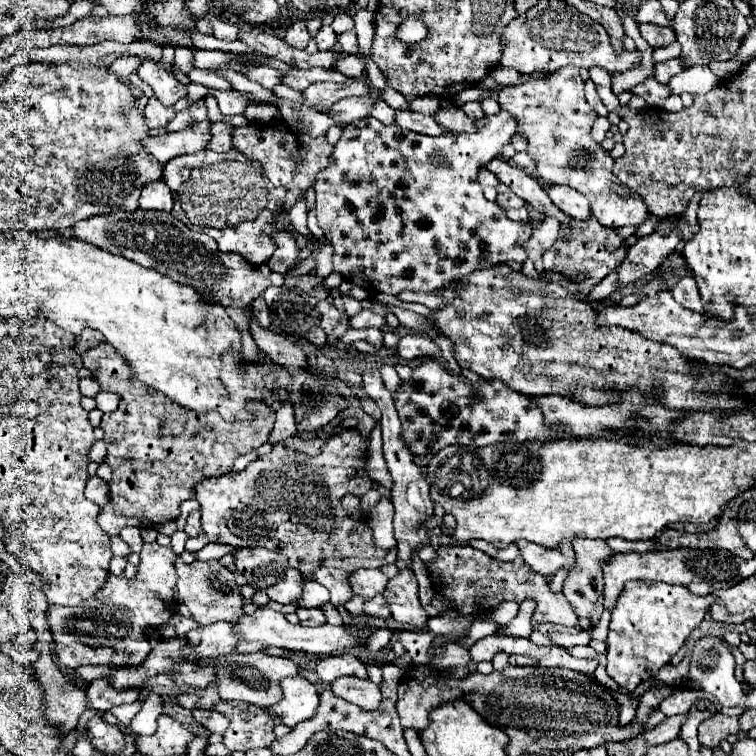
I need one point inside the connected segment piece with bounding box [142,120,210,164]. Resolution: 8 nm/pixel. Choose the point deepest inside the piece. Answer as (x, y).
(166, 146)

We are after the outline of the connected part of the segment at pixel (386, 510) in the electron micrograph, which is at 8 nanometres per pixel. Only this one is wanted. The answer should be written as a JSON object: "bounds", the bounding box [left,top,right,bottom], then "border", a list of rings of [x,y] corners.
{"bounds":[368,498,396,550],"border":[[[382,498],[378,502],[378,506],[374,506],[370,510],[370,516],[368,516],[370,528],[374,530],[376,546],[380,546],[384,550],[396,548],[396,540],[394,540],[394,532],[392,532],[392,518],[394,518],[394,506],[386,498]]]}

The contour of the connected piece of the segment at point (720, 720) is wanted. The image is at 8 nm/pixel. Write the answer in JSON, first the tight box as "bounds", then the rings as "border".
{"bounds":[698,714,740,750],"border":[[[716,714],[700,724],[698,740],[702,746],[708,746],[714,750],[714,748],[718,748],[722,738],[728,738],[728,734],[738,734],[738,730],[740,730],[740,726],[738,726],[736,716]]]}

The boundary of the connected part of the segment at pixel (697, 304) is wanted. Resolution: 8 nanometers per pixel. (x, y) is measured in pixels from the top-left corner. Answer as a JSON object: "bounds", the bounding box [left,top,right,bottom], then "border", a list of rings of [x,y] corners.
{"bounds":[672,276,702,312],"border":[[[684,276],[680,278],[674,286],[672,286],[672,298],[682,304],[684,308],[692,310],[692,312],[702,312],[702,300],[700,300],[700,292],[698,286],[694,282],[692,276]]]}

